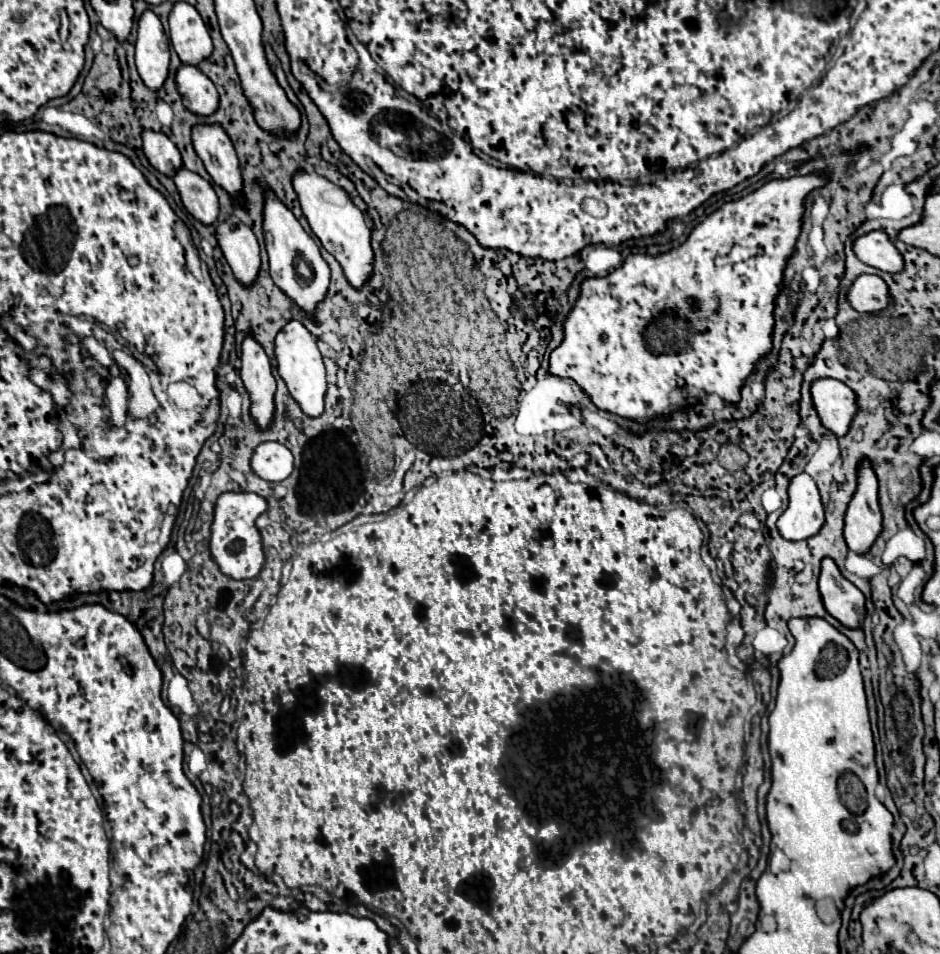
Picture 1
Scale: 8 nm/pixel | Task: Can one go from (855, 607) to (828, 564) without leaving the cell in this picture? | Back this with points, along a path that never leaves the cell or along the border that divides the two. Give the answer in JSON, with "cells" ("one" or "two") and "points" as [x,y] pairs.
{"cells":"one","points":[[857,605],[847,598],[828,584]]}

